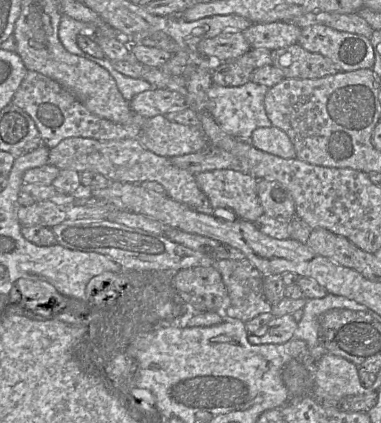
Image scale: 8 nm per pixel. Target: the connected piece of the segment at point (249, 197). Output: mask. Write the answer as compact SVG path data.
M219 169L205 171L195 175L198 187L205 193L214 210L214 214L225 214L226 209L231 210L237 219L255 222L258 217L265 214L257 194L257 181L249 173L242 173L232 169Z

